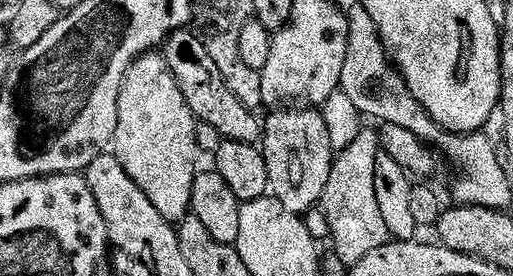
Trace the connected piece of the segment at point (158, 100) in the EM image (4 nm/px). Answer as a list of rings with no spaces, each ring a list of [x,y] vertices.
[[[150,52],[127,72],[119,96],[119,120],[111,147],[127,176],[159,208],[159,216],[177,224],[190,213],[191,188],[199,173],[197,125],[164,53]]]

